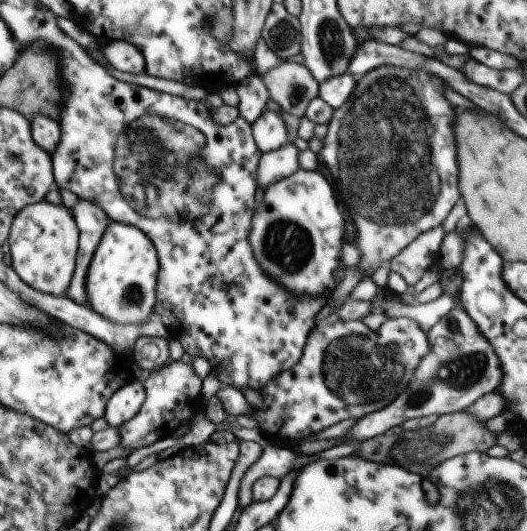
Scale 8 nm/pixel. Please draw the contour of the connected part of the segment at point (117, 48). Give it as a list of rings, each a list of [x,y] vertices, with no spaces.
[[[114,40],[101,48],[107,62],[118,71],[131,74],[147,72],[147,59],[131,42]]]

